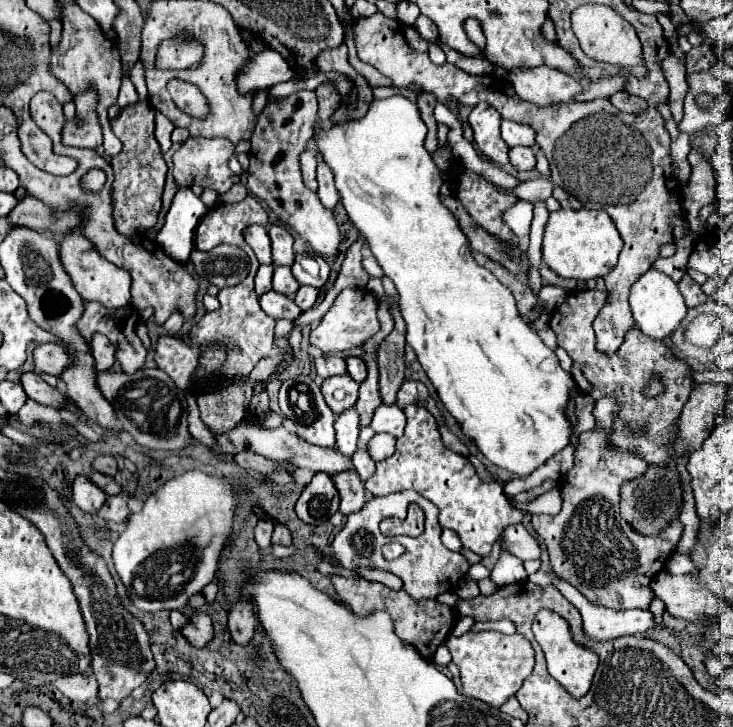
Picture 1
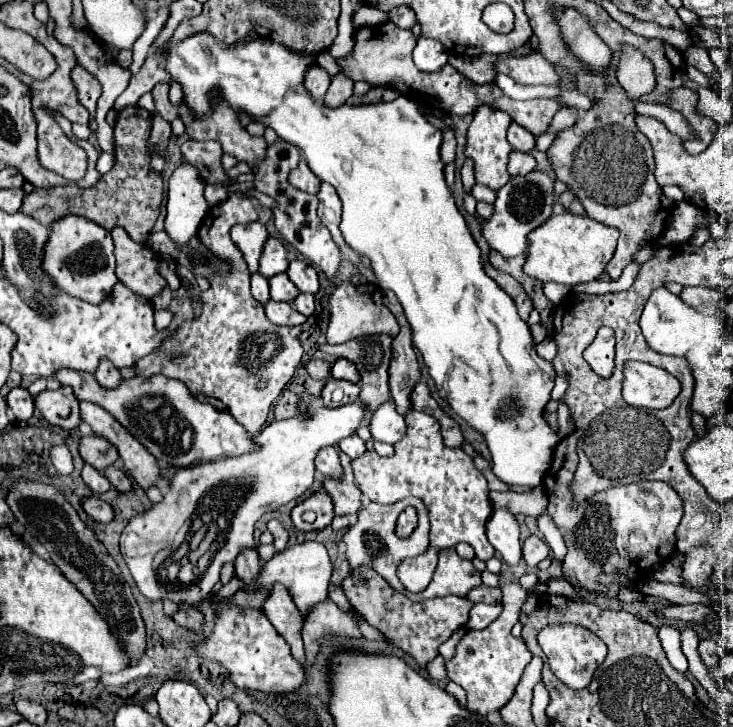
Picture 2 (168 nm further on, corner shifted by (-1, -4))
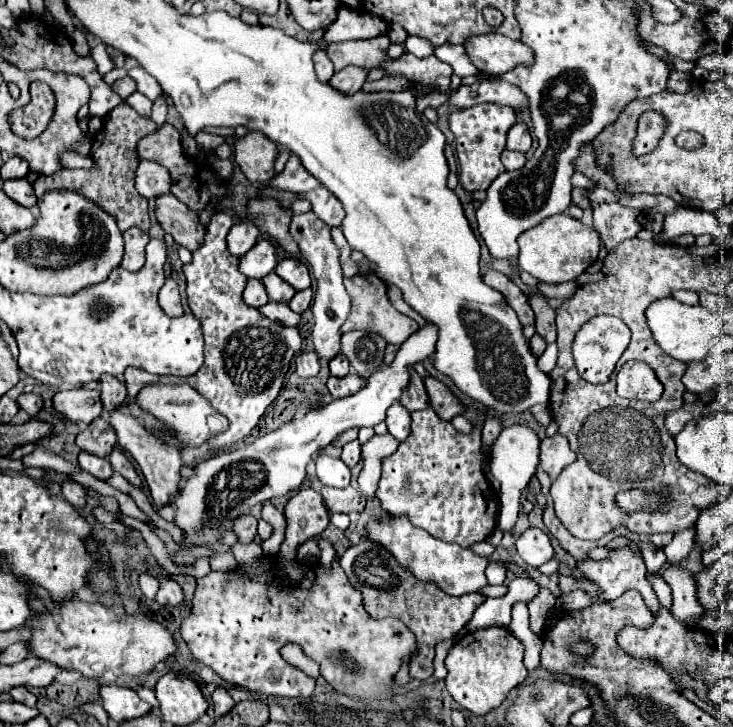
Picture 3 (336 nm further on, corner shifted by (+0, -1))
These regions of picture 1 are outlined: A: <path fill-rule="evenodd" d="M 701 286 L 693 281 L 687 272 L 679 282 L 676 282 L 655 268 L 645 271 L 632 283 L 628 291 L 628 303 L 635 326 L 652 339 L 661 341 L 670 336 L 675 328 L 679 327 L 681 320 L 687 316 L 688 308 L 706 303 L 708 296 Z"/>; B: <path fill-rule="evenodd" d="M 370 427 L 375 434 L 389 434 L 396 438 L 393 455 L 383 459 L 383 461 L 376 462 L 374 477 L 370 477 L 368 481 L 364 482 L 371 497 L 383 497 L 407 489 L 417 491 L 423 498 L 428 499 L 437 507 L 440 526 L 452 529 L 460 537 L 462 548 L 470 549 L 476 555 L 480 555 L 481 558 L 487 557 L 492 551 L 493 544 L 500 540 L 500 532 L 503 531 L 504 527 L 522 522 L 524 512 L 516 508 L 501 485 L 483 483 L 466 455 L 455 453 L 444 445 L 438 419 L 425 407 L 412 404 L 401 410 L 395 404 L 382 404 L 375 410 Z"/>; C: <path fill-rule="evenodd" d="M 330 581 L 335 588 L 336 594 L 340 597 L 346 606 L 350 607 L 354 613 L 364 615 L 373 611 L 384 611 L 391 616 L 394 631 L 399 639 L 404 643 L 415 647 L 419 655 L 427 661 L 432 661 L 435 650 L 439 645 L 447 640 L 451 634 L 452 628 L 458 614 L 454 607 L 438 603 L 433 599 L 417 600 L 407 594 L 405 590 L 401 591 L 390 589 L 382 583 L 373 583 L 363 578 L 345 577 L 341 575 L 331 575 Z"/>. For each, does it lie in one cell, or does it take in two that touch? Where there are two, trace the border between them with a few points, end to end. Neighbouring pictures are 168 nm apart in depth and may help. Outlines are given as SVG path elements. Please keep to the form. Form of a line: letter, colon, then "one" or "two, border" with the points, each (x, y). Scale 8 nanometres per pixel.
A: two, border (677, 282), (676, 287), (688, 307)
B: two, border (402, 409), (405, 415), (405, 424), (403, 432), (396, 438)
C: one

